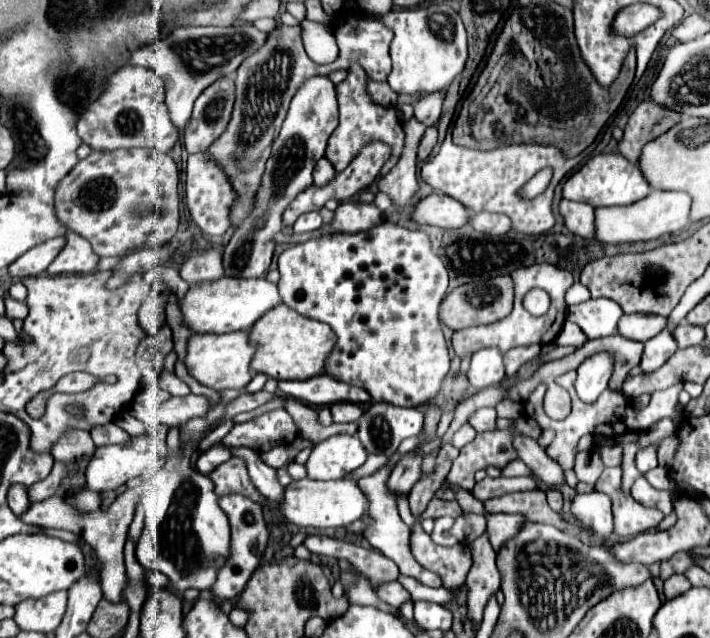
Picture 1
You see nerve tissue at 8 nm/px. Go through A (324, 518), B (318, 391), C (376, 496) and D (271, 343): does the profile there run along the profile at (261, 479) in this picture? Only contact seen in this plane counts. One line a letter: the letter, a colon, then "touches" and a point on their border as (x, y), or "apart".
A: touches (282, 496)
B: apart
C: apart
D: apart

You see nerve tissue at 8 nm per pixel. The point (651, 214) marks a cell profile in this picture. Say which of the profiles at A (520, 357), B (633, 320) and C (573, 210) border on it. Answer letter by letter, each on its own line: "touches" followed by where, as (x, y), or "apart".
A: apart
B: apart
C: touches (593, 223)

